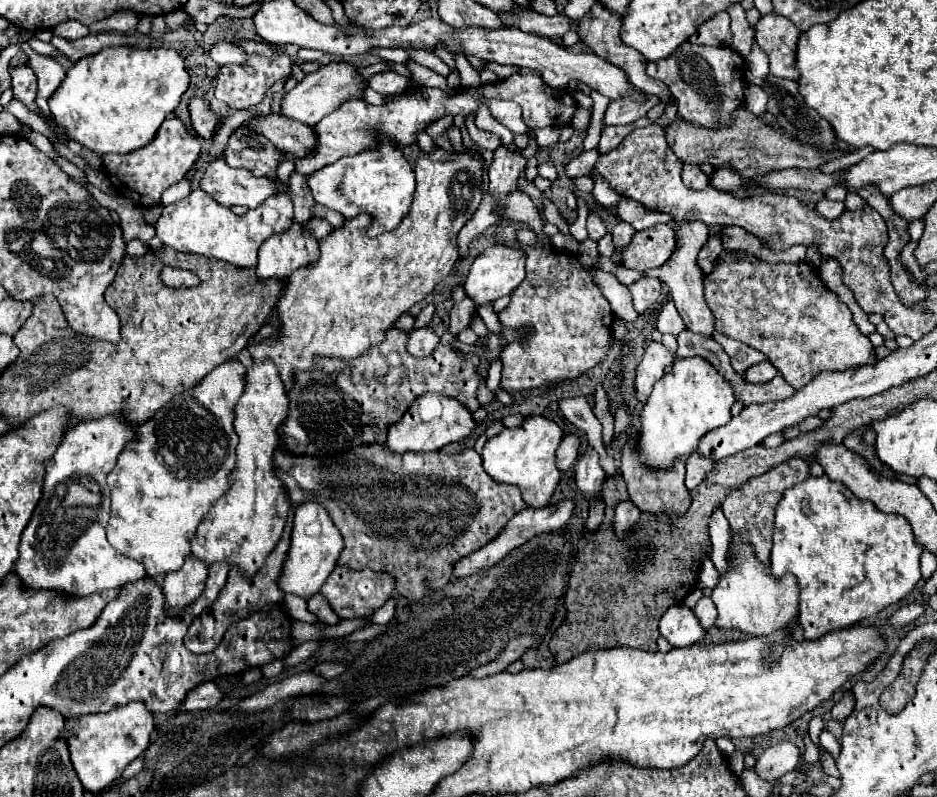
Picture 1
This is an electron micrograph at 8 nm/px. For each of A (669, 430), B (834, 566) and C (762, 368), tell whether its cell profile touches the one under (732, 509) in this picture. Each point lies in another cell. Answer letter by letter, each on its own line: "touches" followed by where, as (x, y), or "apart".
A: apart
B: touches (774, 515)
C: apart

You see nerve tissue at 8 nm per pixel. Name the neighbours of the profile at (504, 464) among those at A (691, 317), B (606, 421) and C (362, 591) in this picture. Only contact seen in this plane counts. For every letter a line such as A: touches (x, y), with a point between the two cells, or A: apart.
A: apart
B: apart
C: apart

